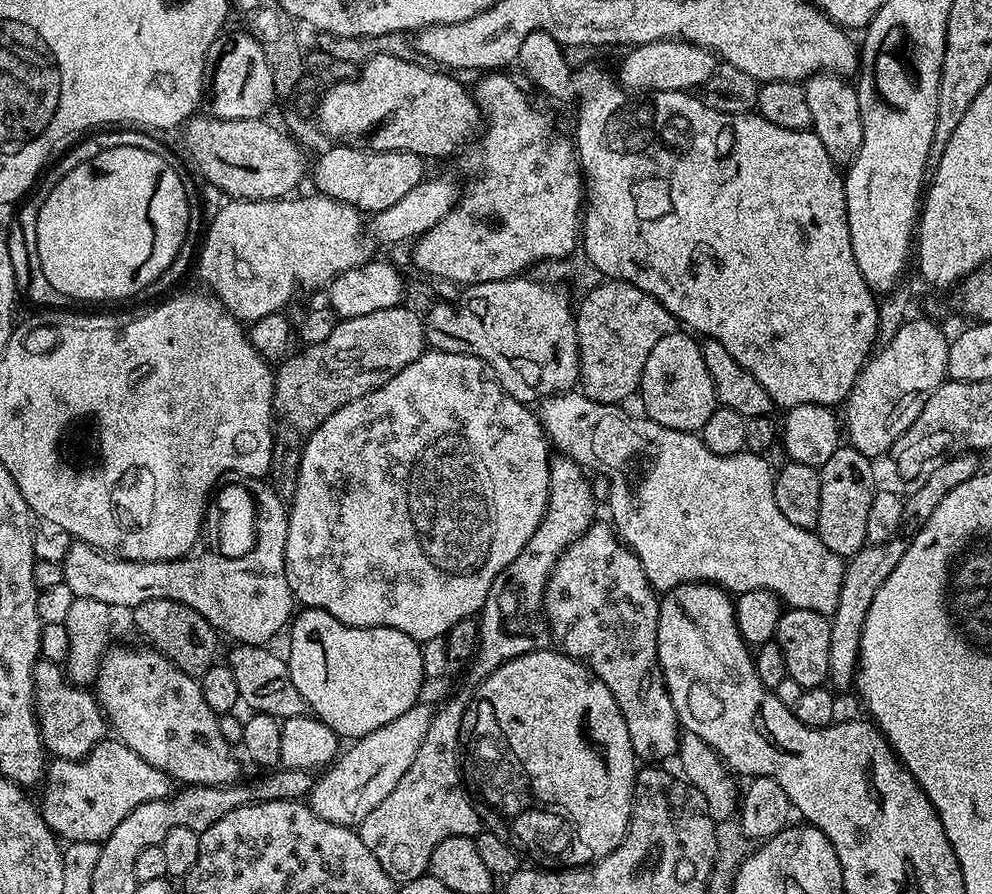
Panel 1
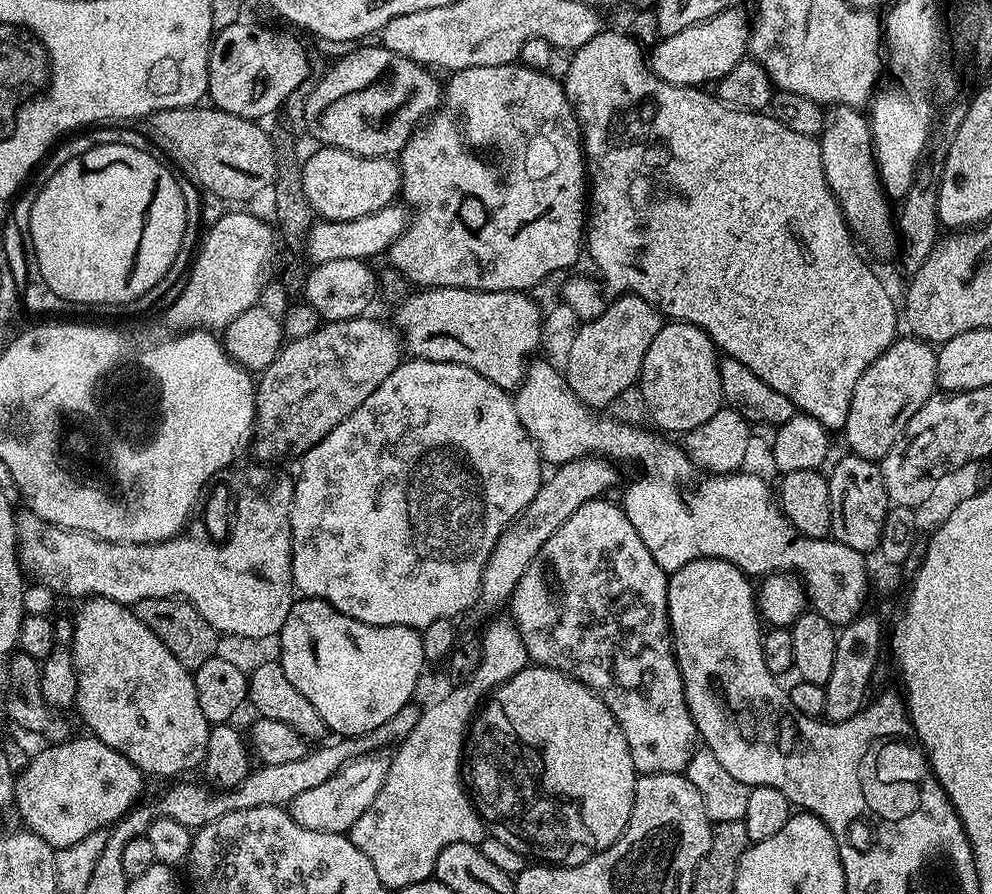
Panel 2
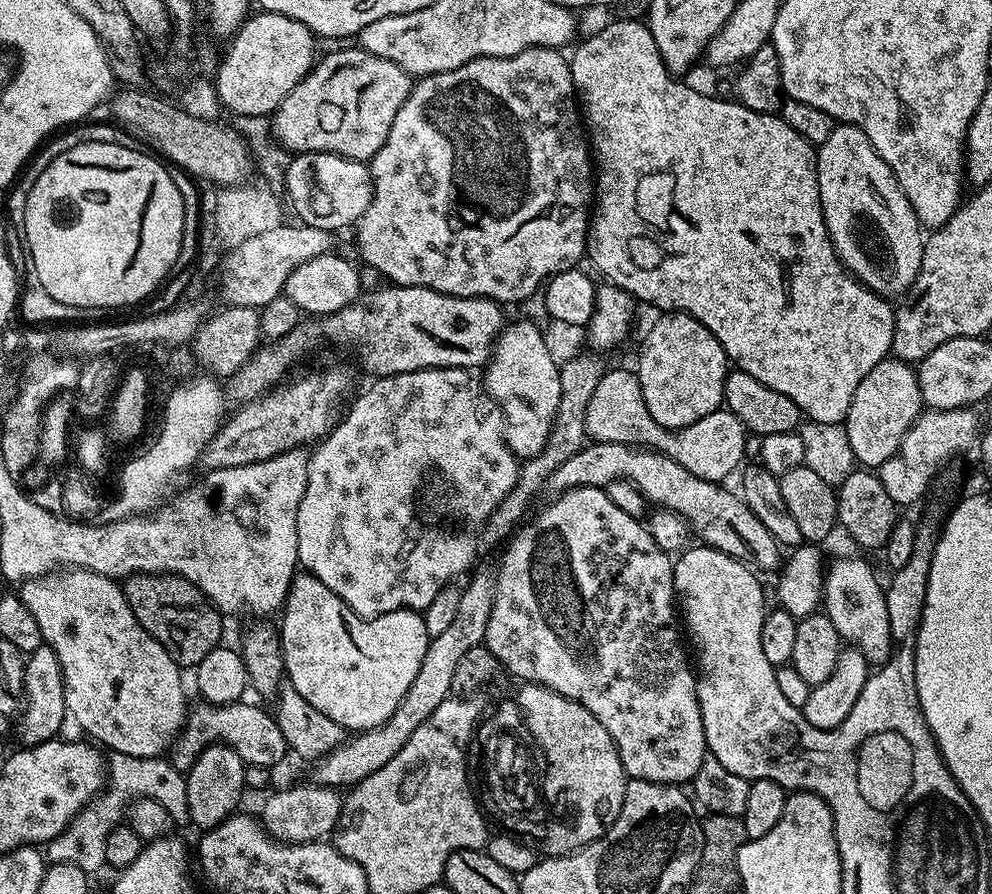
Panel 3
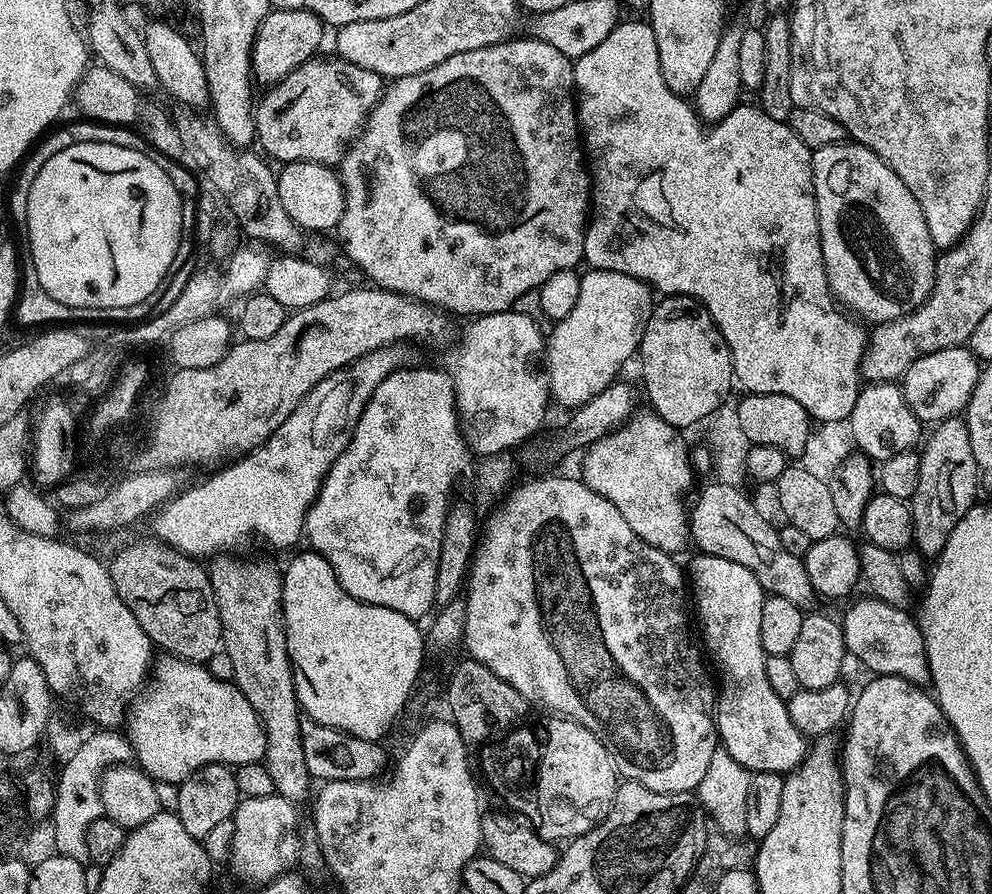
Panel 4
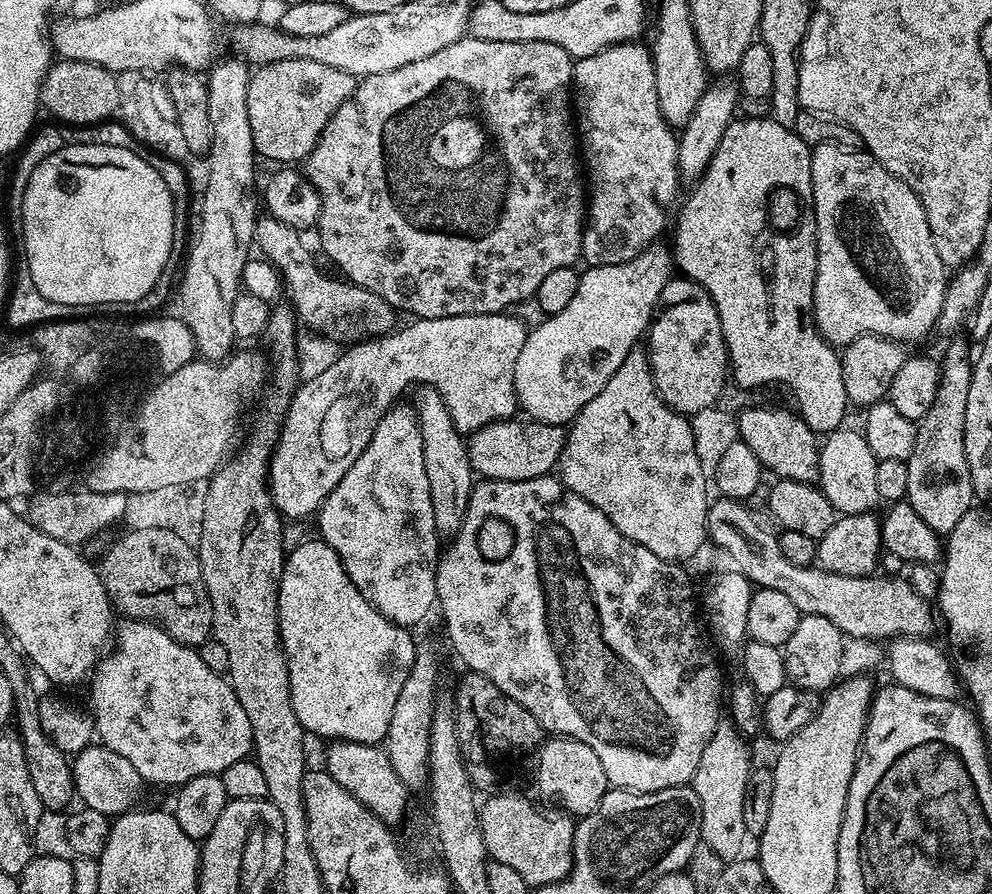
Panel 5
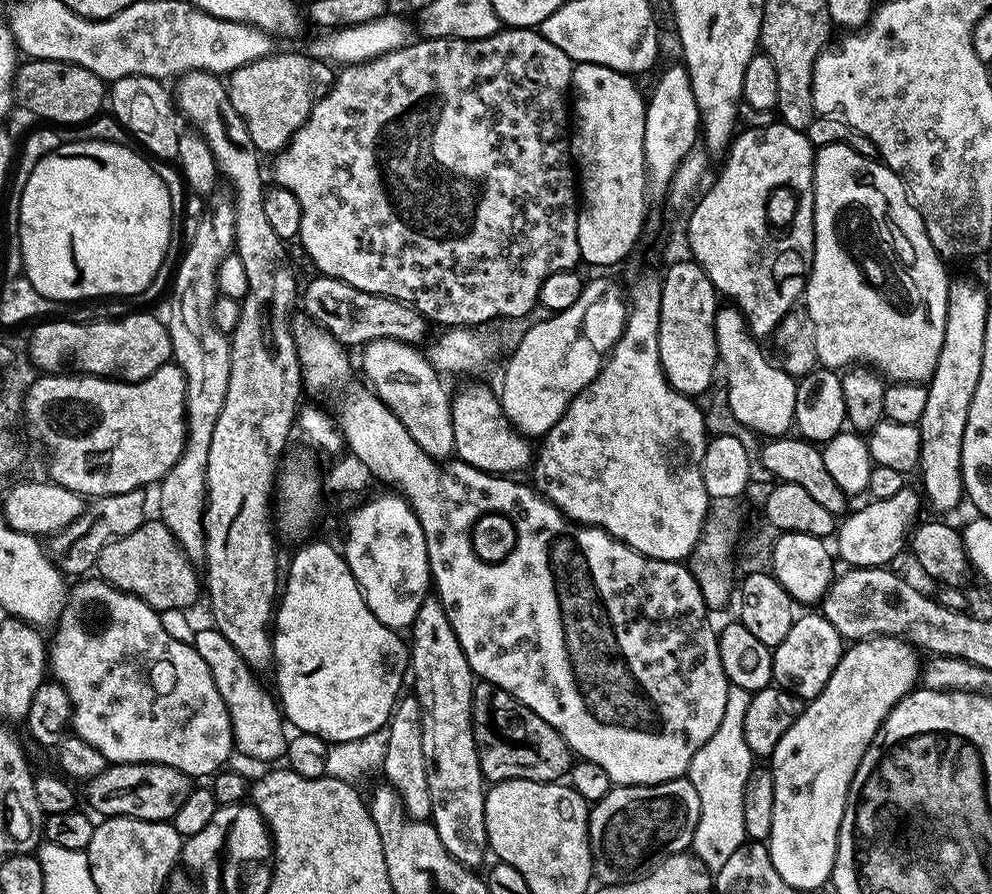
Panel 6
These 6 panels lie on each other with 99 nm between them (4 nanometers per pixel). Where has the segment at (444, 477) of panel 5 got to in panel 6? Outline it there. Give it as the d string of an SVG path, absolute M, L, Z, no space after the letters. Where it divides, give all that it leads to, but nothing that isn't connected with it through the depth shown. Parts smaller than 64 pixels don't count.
M375 340L363 345L362 352L363 379L376 397L395 414L402 426L406 426L406 430L410 430L410 438L414 438L430 458L447 461L456 451L452 396L444 389L441 373L428 361L427 355L419 347L397 340Z

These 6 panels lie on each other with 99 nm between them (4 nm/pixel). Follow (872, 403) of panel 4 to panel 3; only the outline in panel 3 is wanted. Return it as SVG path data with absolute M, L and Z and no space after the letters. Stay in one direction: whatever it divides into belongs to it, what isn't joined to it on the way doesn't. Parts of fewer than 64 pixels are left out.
M895 358L878 362L878 366L874 366L874 370L870 370L862 382L858 382L858 390L854 390L848 417L843 423L855 463L868 470L879 469L880 464L886 462L894 450L898 450L902 438L920 416L923 404L913 365Z

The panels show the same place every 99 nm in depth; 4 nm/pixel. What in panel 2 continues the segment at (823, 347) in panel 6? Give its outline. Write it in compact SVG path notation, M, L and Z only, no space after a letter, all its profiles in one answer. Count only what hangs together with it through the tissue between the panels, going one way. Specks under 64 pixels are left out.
M831 105L824 113L824 125L818 143L826 182L840 204L853 237L861 245L869 244L872 248L888 248L891 244L893 247L894 212L888 209L890 202L884 195L884 187L880 185L876 154L872 151L872 126L869 117L859 108Z

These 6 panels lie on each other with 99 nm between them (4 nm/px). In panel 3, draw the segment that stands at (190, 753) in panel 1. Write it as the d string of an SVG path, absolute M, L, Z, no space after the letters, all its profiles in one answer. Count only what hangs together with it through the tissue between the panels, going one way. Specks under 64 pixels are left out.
M74 568L23 581L19 588L20 601L37 619L44 643L58 654L64 675L68 716L76 719L77 726L86 735L93 736L88 738L97 745L108 747L109 753L133 758L163 757L183 730L190 711L190 703L184 697L184 680L180 677L182 668L140 625L138 618L134 618L134 610L130 610L126 602L123 587L102 574Z

